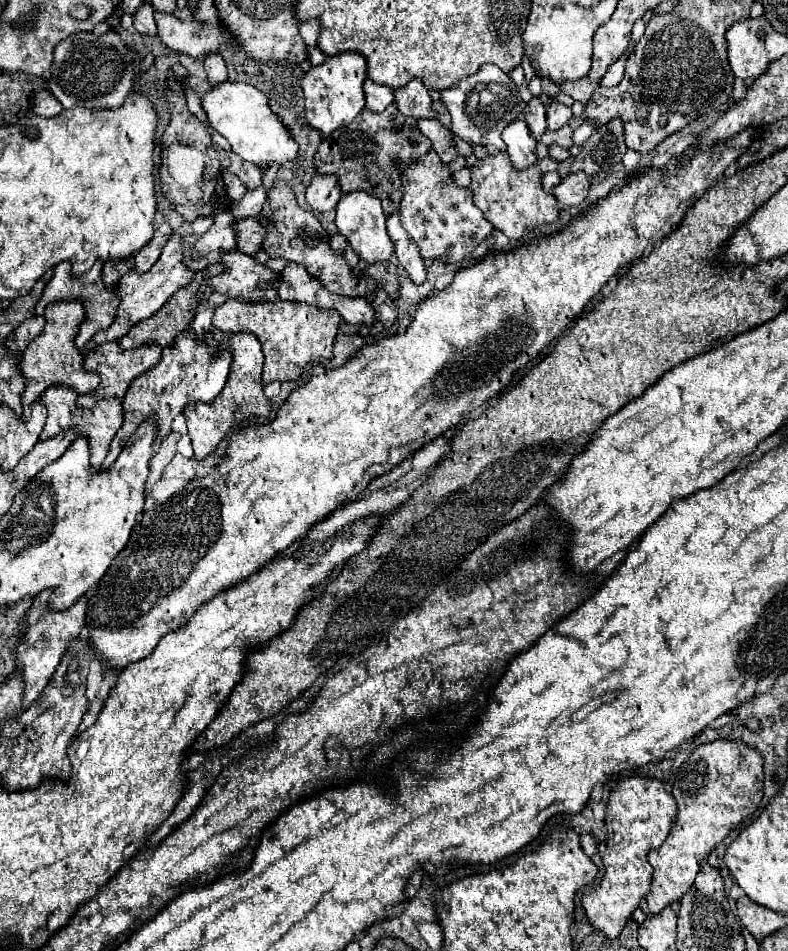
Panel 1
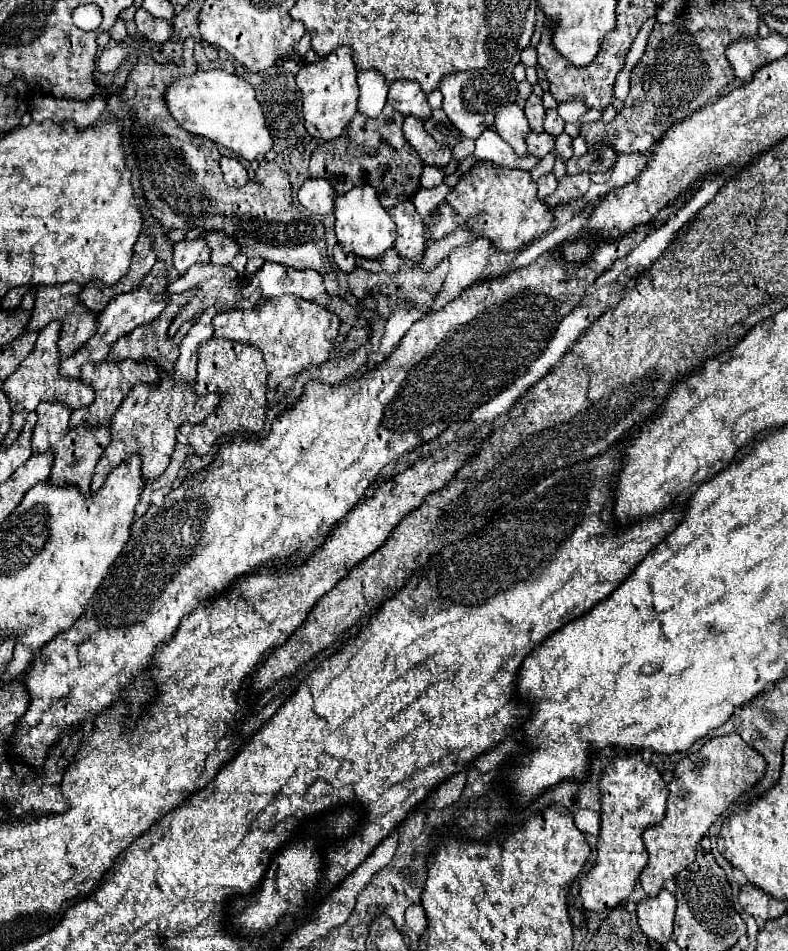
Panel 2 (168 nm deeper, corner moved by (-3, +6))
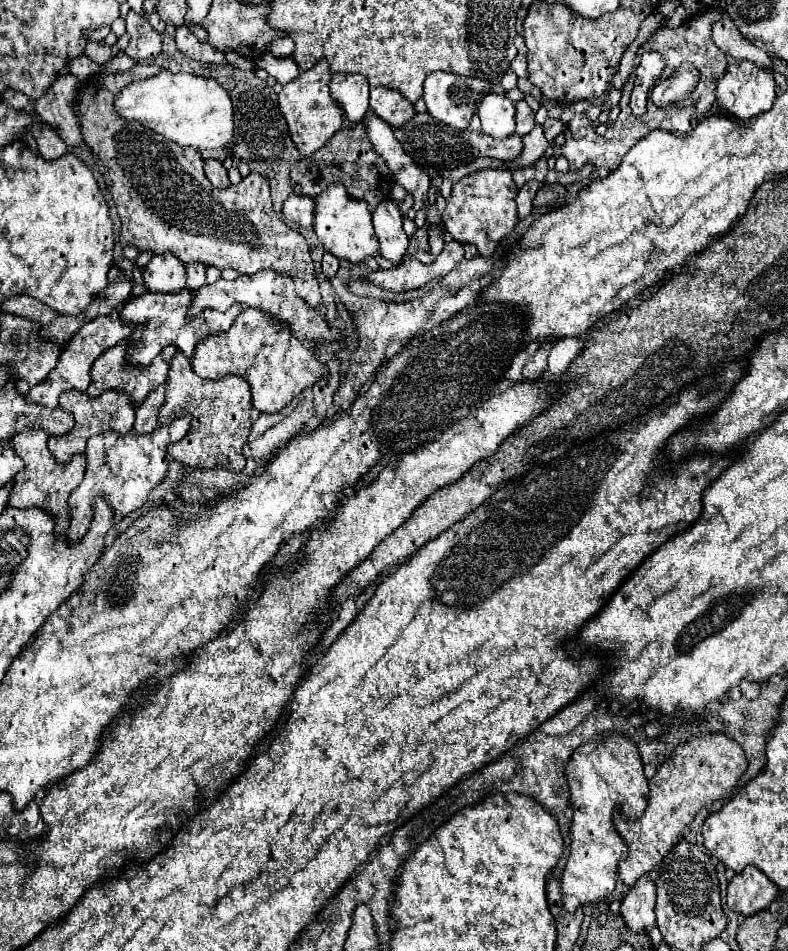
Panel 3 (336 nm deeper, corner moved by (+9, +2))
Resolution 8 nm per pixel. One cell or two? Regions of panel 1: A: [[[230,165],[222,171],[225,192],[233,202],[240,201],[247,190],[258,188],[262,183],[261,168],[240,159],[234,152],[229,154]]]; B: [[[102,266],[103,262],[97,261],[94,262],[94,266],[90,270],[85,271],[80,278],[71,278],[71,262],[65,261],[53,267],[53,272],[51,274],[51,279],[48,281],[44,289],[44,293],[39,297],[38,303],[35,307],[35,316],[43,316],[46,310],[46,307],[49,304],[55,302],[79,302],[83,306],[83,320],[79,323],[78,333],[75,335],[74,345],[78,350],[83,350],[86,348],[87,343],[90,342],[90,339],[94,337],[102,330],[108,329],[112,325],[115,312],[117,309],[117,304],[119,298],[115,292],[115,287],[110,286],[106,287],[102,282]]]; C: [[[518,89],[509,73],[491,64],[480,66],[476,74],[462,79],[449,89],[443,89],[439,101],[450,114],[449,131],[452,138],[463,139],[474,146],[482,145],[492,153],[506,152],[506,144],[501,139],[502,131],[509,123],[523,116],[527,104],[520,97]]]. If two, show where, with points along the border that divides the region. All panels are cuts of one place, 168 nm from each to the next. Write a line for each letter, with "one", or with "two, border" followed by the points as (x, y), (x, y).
A: two, border (225, 169), (233, 172), (247, 189)
B: one
C: one

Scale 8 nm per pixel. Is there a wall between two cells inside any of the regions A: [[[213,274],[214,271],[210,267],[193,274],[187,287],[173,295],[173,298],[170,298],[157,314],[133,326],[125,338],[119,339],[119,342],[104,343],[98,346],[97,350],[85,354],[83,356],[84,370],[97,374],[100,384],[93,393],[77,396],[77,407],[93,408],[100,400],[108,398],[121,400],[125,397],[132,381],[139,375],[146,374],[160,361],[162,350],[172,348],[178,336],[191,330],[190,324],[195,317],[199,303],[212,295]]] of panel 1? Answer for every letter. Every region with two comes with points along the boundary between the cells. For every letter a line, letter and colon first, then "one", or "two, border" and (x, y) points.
A: two, border (118, 342), (117, 344), (123, 349), (141, 345), (159, 345), (163, 348)

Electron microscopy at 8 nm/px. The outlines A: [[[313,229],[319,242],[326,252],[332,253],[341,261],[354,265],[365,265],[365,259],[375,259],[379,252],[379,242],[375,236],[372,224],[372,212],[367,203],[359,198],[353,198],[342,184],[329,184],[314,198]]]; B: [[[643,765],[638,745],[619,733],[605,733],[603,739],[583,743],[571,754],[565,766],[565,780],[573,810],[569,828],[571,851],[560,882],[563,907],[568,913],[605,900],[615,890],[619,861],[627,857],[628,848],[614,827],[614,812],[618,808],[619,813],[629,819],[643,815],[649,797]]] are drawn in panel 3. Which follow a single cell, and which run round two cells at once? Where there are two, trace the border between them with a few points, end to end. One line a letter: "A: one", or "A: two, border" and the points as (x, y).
A: one
B: one

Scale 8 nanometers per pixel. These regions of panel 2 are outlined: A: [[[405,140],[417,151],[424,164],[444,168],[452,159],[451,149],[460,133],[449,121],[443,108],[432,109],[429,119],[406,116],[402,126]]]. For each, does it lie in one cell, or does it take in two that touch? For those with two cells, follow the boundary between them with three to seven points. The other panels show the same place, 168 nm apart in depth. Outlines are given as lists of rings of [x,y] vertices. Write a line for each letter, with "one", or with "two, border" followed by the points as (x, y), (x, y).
A: two, border (424, 120), (424, 129), (435, 140), (450, 149)

